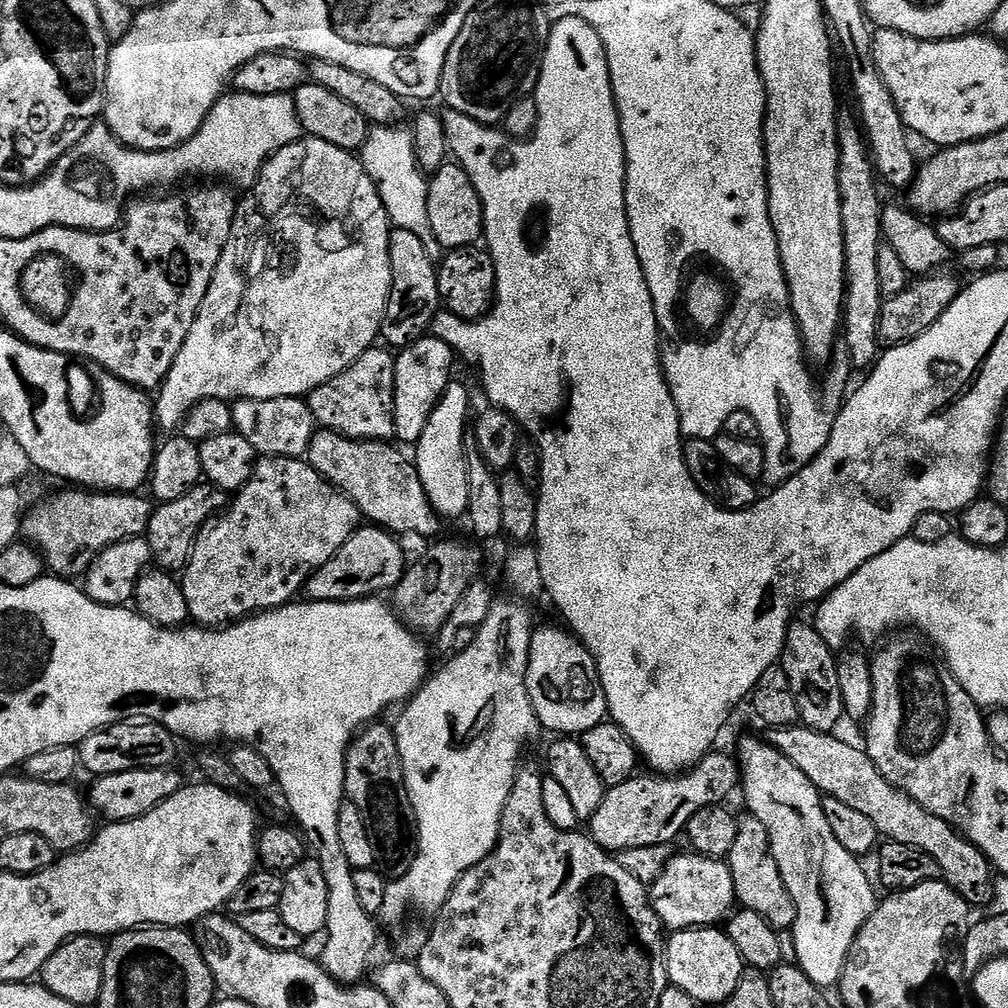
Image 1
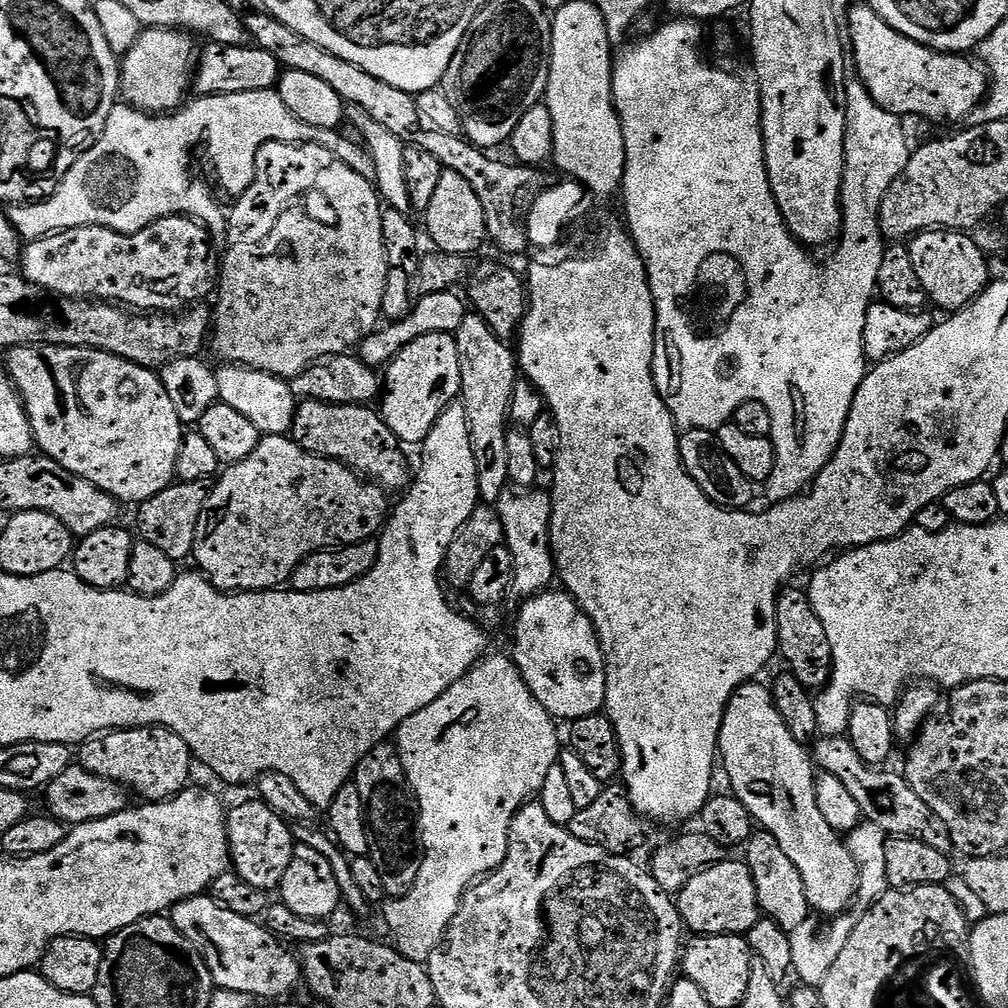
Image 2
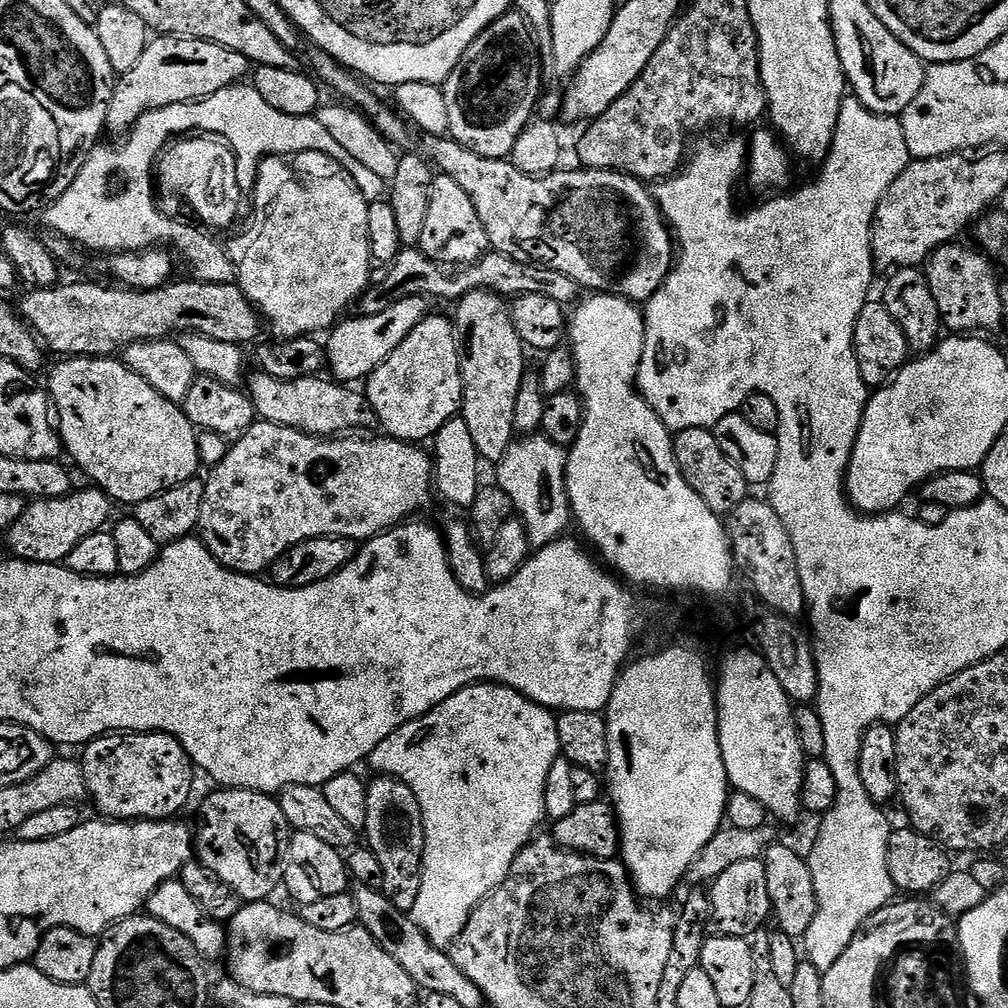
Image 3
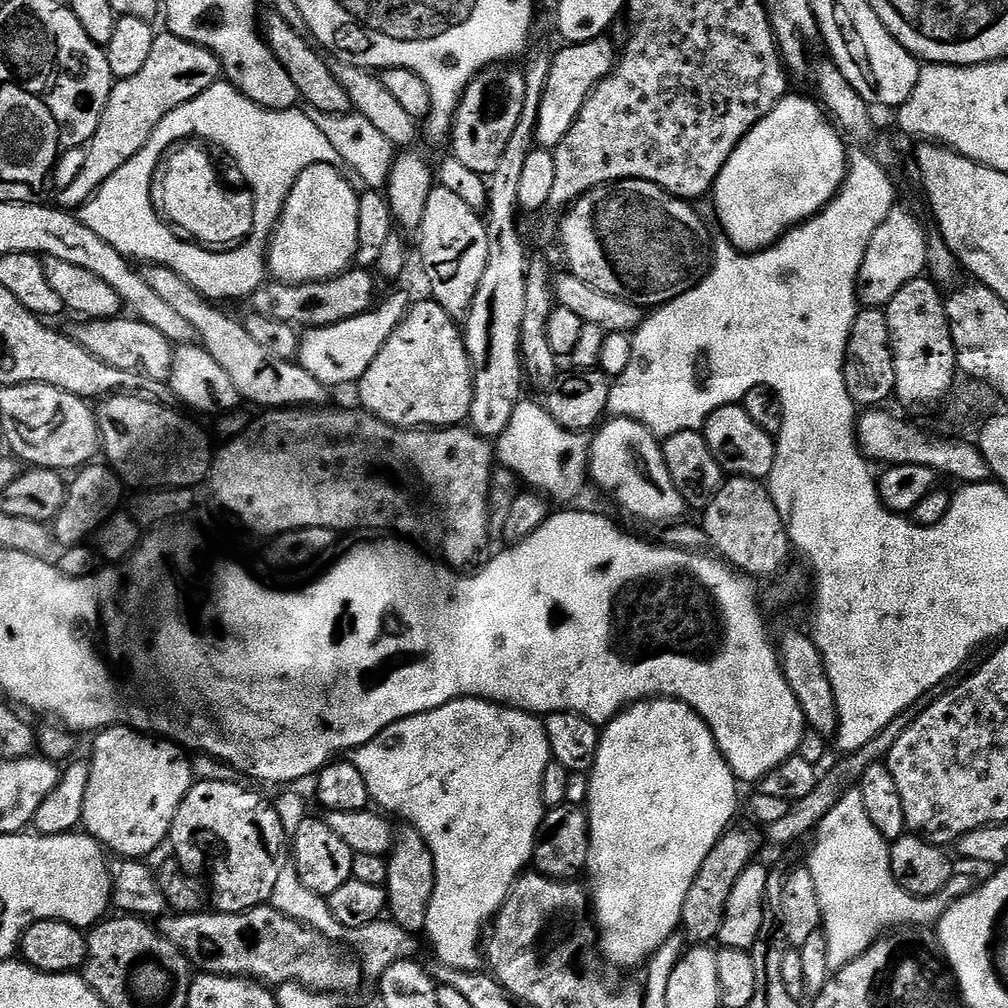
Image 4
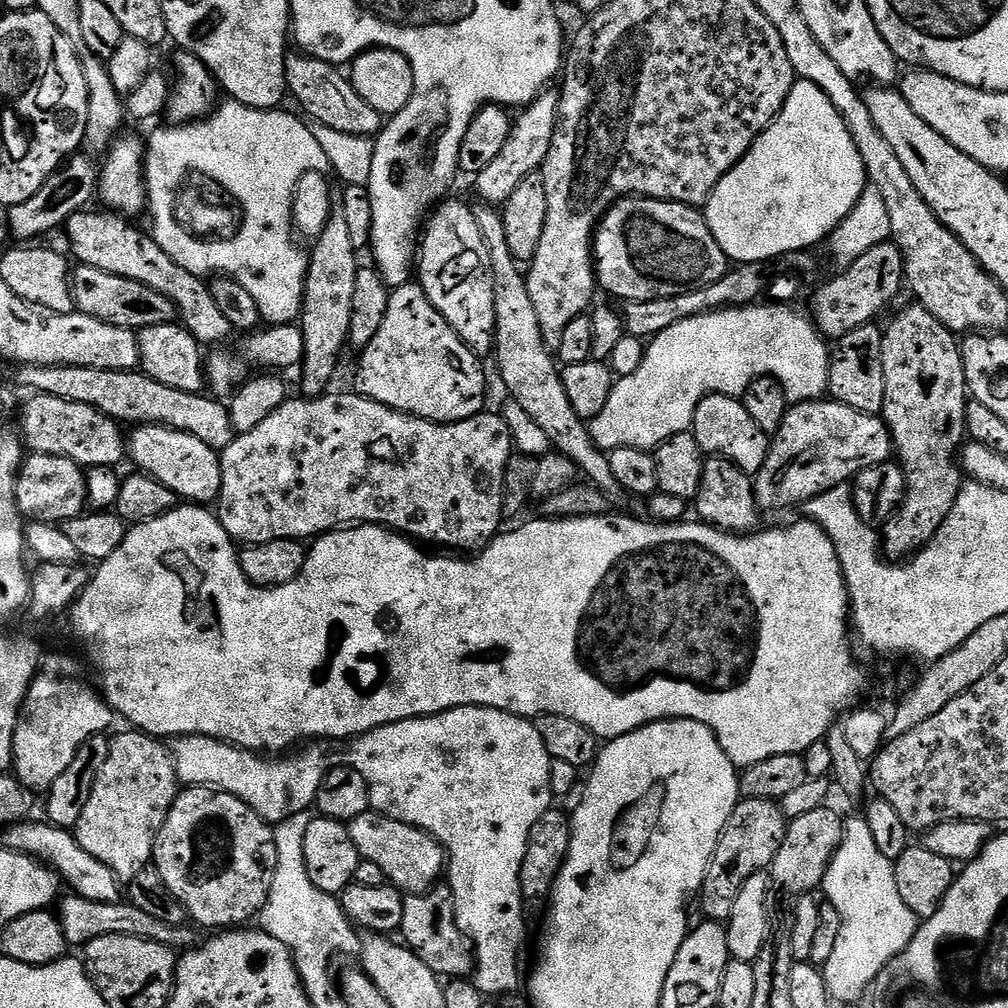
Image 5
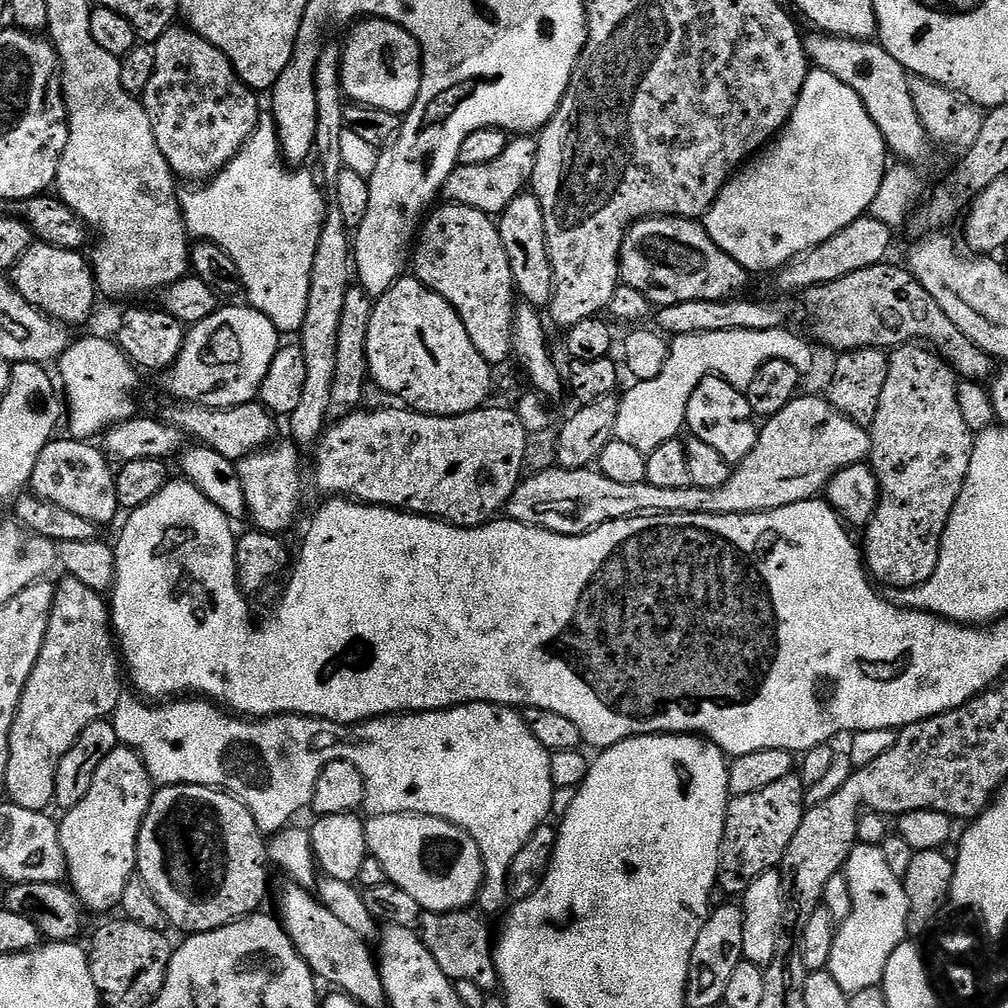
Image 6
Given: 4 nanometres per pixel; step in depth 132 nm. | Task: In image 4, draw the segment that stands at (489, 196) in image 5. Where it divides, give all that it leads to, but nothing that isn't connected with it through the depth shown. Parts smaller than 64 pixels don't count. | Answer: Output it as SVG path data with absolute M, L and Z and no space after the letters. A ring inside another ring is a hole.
M607 35L596 40L587 40L585 44L568 44L560 53L552 56L550 78L542 94L542 106L538 106L538 126L535 143L541 148L555 150L570 134L586 98L612 72L618 59L618 48L608 41Z

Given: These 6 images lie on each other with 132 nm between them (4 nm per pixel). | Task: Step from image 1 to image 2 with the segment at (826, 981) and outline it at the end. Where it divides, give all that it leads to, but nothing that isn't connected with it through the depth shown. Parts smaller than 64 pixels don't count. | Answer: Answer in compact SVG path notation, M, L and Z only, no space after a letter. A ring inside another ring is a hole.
M760 682L743 684L732 695L728 707L724 709L724 721L720 727L719 759L722 761L722 772L728 775L732 783L731 795L736 796L750 810L753 821L763 831L774 834L778 838L778 846L782 846L790 857L790 862L798 866L806 886L806 898L809 909L825 912L828 918L835 918L845 911L851 900L855 901L860 887L860 871L856 869L854 858L848 852L847 843L841 833L835 832L826 818L822 818L818 810L816 797L816 777L813 757L805 745L799 744L790 734L782 714L778 714L778 706L772 697L771 687L760 685Z

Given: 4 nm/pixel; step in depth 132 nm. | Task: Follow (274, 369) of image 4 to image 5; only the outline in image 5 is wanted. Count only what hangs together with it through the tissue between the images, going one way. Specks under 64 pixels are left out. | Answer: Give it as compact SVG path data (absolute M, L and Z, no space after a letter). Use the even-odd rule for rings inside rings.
M112 210L92 211L75 212L66 225L68 244L73 252L71 255L76 255L75 259L79 263L106 270L106 274L137 280L142 282L142 286L150 286L150 290L166 294L174 302L184 327L201 346L223 345L227 341L224 339L230 334L233 335L231 322L226 318L226 314L222 314L221 307L218 302L214 302L210 294L208 284L201 277L190 274L190 270L182 270L182 266L178 266L178 262L174 262L174 258L170 258L170 254L166 254L162 246L158 246L153 236L147 231L139 232L128 221L131 219Z

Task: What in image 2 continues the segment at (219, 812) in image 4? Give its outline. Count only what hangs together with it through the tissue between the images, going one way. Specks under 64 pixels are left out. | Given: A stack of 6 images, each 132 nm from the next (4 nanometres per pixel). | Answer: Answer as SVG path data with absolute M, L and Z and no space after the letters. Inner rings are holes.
M259 798L248 800L227 813L228 854L234 872L250 886L263 890L279 889L282 874L290 866L297 841L292 840L289 821L275 812L269 804Z

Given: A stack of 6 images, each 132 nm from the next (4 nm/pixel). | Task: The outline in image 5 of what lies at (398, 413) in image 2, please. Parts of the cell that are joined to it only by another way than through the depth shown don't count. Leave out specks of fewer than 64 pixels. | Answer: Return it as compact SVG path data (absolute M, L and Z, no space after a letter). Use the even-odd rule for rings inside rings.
M409 282L401 286L401 288L391 289L392 297L390 298L390 306L386 306L386 319L382 322L382 326L378 330L378 334L374 334L374 338L359 353L360 365L356 368L356 388L355 391L361 396L365 396L368 400L378 402L382 406L392 408L396 412L404 412L408 416L416 416L420 420L433 420L436 424L453 424L459 420L465 420L471 416L477 416L478 413L485 411L484 395L488 392L488 380L484 377L484 368L481 357L475 352L468 349L464 339L457 334L446 322L446 318L442 318L442 314L428 301L428 296L419 283Z

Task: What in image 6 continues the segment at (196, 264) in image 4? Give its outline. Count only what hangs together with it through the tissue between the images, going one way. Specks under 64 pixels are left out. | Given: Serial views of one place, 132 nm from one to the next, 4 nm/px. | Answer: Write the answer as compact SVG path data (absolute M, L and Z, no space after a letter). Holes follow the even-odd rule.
M264 118L261 119L260 125L257 126L252 137L246 142L246 146L242 146L240 153L207 186L197 187L200 188L197 192L181 191L179 193L180 210L184 214L184 224L188 228L189 237L196 242L209 240L212 244L222 246L222 250L226 250L226 254L230 254L230 258L234 258L234 266L238 266L238 274L244 283L246 297L248 296L247 303L251 307L257 308L262 314L266 314L266 318L270 318L270 322L274 322L274 326L281 334L299 333L300 327L304 325L306 308L310 302L310 274L314 266L314 250L318 250L318 238L322 234L326 211L326 199L324 200L323 194L320 193L321 185L318 180L318 185L316 185L316 180L310 173L300 171L304 170L293 170L285 161L284 153L280 150L280 139L276 133L276 121L271 118Z

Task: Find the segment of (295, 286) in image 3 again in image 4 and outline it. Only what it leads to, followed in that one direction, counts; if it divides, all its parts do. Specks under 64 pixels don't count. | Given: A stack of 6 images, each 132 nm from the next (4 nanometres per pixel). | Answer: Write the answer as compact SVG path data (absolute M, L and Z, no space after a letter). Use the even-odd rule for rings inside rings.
M315 164L302 170L286 198L280 221L272 232L272 239L268 241L266 259L269 273L285 284L308 284L311 280L331 280L341 272L347 272L356 259L359 201L357 192L351 188L342 172L334 170L334 166Z

